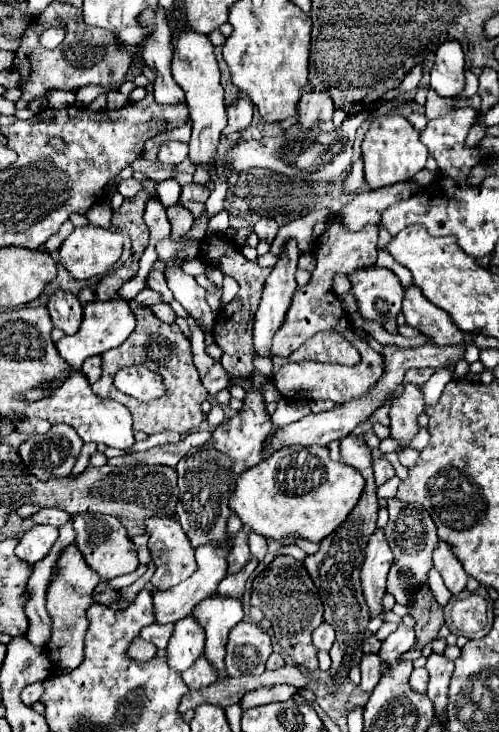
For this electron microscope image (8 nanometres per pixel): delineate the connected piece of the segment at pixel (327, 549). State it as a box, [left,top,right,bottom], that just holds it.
[304,436,378,690]

